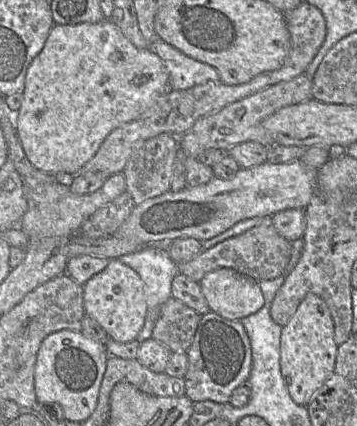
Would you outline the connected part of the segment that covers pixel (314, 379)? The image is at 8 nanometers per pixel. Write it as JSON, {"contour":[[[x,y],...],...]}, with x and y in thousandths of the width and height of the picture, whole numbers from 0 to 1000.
{"contour":[[[860,690],[810,756],[790,768],[784,791],[784,871],[829,948],[857,953],[924,885],[938,862],[944,815],[916,714],[891,692]]]}

